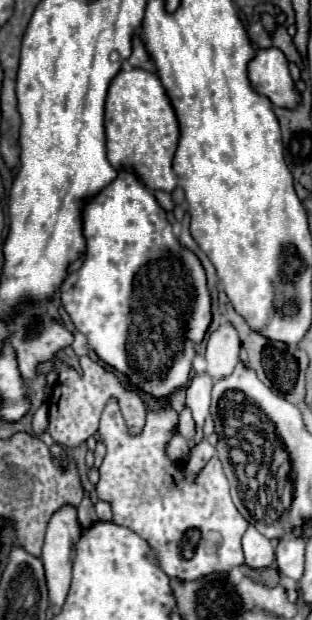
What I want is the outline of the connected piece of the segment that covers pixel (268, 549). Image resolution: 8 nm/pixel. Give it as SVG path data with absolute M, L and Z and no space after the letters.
M249 526L243 536L243 552L245 564L249 568L267 568L275 558L275 548L271 540L261 536L253 526Z

